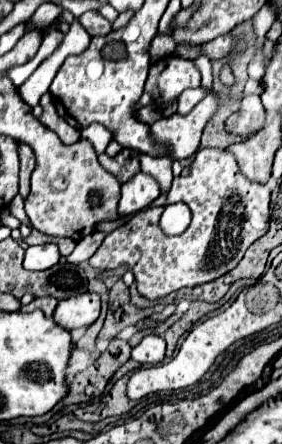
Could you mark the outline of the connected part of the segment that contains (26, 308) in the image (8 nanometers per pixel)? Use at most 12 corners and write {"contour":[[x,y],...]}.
{"contour":[[37,297],[23,305],[23,313],[41,309],[45,315],[53,315],[59,299]]}

